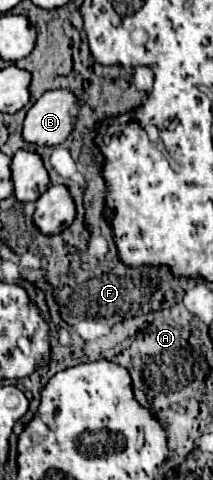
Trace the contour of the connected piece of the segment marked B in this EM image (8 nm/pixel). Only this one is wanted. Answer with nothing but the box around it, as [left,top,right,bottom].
[24,90,80,146]

